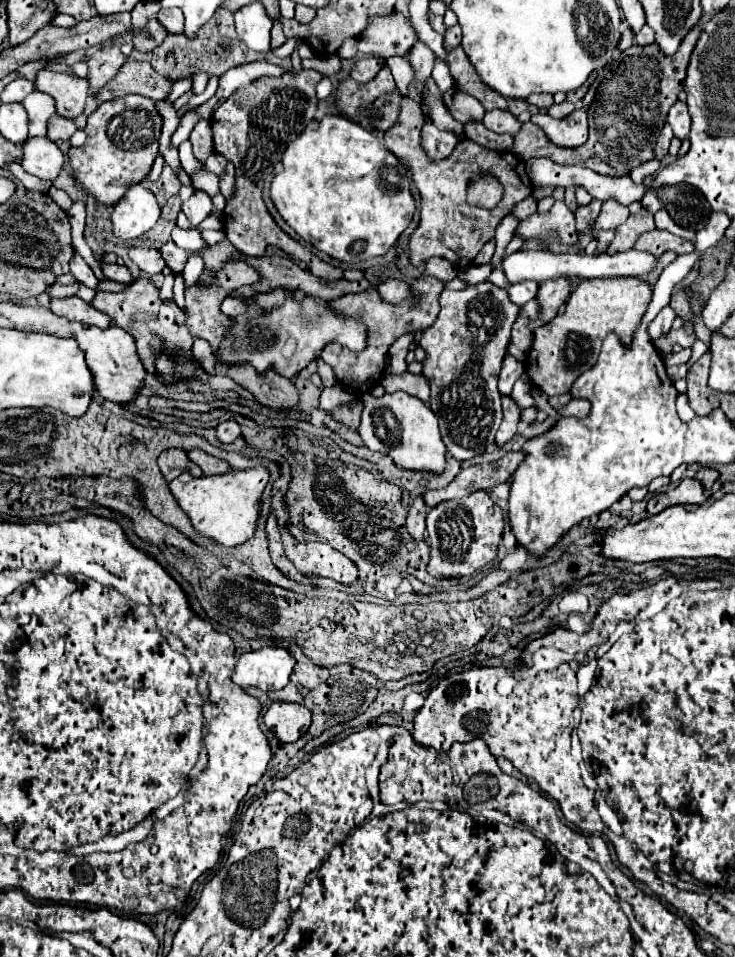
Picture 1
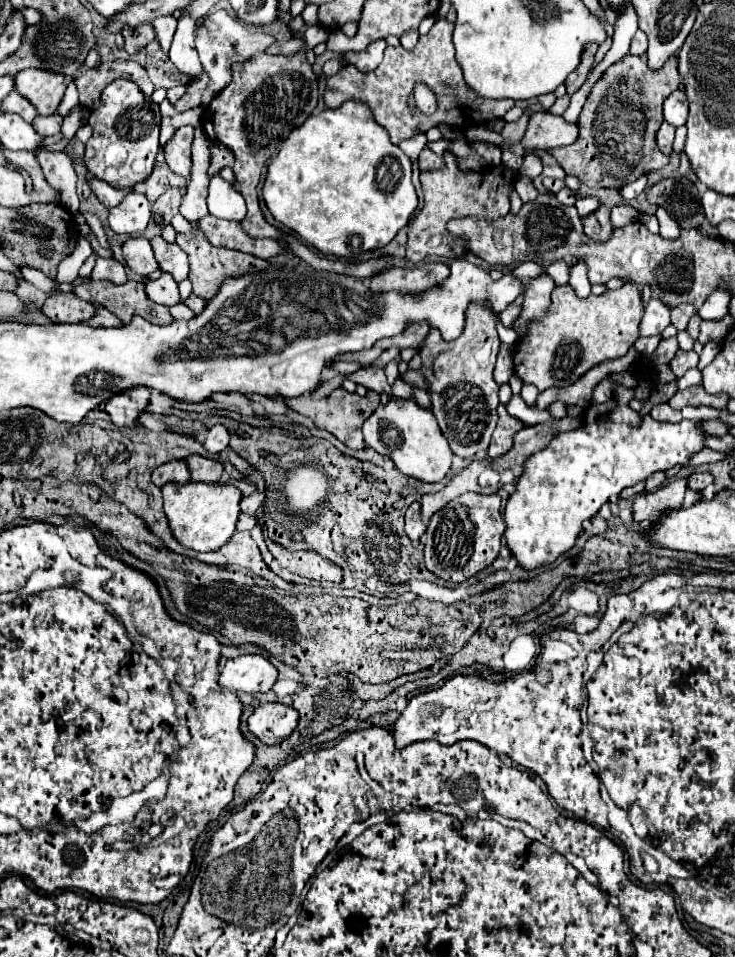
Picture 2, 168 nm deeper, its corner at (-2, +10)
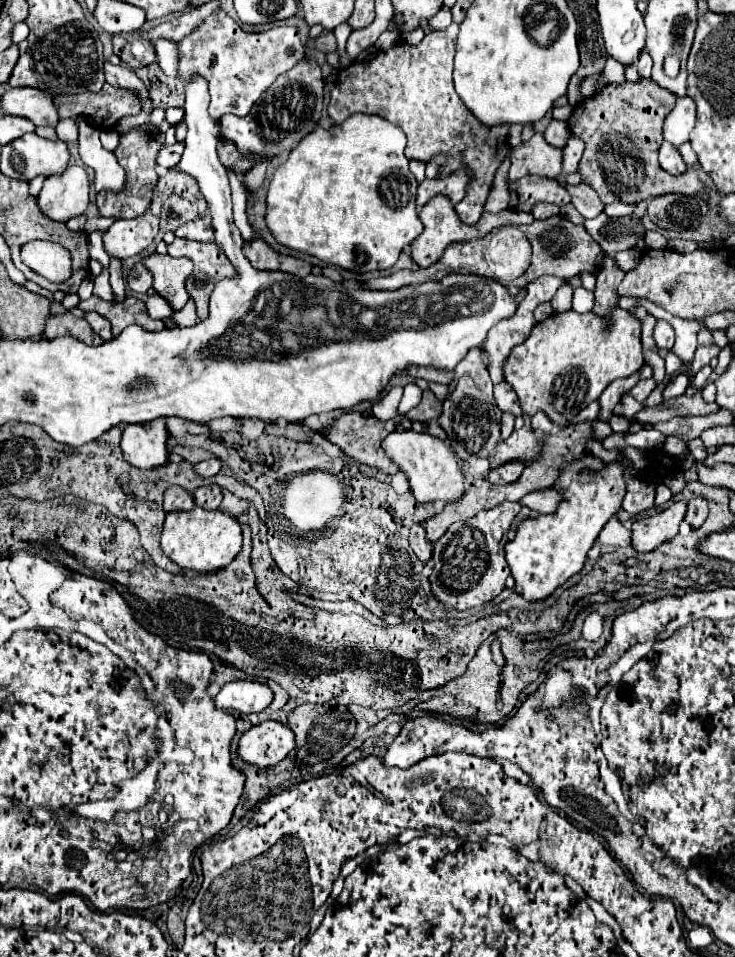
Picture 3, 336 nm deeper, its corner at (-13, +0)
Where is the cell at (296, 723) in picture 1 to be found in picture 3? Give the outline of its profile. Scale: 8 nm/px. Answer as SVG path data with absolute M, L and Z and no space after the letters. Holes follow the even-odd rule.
M263 721L243 733L239 741L239 755L259 767L277 765L295 749L295 735L291 727L279 721Z

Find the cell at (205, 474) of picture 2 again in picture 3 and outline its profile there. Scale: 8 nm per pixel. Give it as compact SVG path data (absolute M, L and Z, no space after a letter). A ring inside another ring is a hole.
M201 485L193 491L193 497L195 497L195 503L205 507L205 509L219 509L219 503L223 499L223 493L221 493L221 487L219 485Z

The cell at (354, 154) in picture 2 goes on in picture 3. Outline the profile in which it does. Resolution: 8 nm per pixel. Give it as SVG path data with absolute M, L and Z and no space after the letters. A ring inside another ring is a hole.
M355 113L343 125L329 129L317 127L289 153L289 159L277 167L267 193L267 225L277 241L319 257L329 265L339 265L357 273L389 269L401 251L421 235L423 223L417 213L417 179L409 171L409 159L403 155L405 133L393 123Z

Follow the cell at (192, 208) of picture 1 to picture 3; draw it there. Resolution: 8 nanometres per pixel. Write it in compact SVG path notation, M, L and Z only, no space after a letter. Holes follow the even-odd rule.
M197 217L195 221L189 221L185 225L181 225L179 229L175 229L177 237L187 237L193 241L211 241L213 239L213 227L207 223L207 217Z

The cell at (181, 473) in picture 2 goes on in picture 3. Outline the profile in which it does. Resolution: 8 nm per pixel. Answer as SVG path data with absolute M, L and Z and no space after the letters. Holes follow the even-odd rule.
M175 485L165 491L165 503L163 503L165 511L183 511L183 509L189 511L193 507L195 507L195 499L187 489Z

